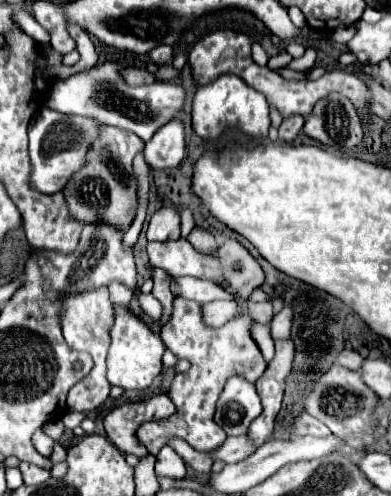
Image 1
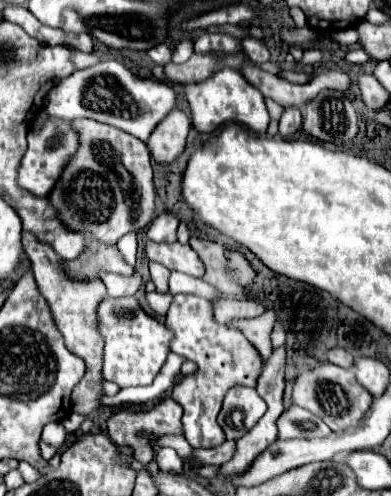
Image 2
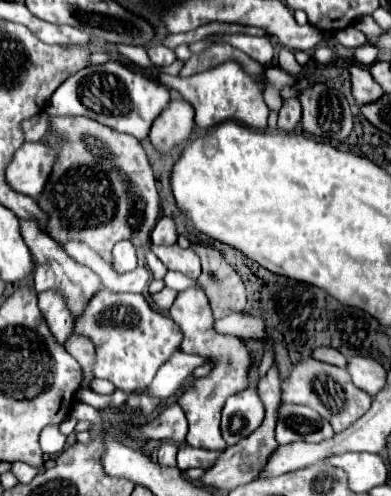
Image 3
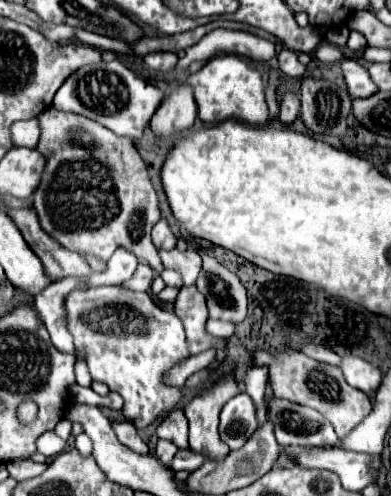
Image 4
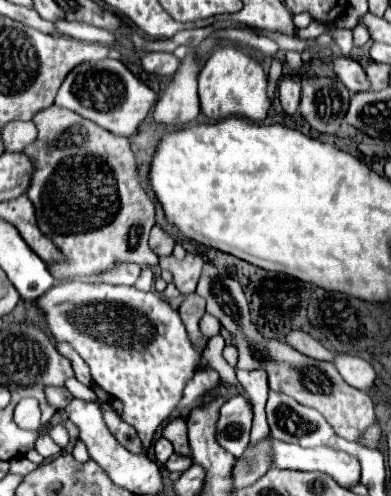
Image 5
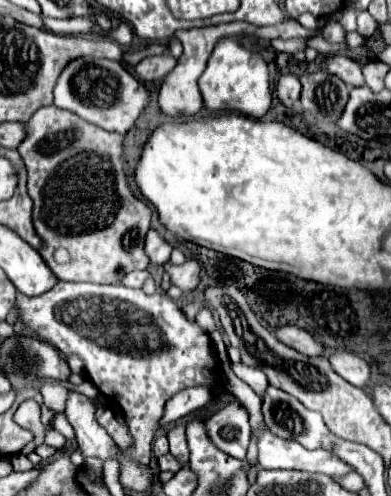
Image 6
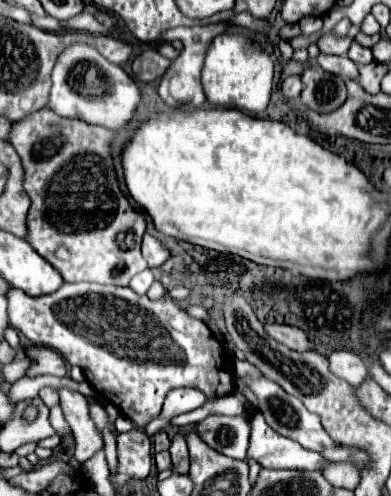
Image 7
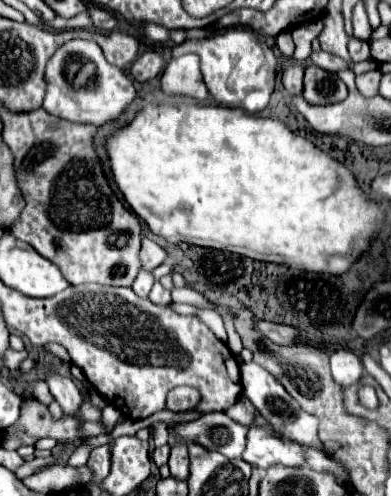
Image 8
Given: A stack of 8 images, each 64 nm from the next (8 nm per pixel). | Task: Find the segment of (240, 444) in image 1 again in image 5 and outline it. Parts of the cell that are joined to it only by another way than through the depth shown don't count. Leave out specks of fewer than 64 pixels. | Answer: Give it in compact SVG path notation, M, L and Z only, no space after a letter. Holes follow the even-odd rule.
M172 454L170 460L166 462L166 468L170 472L184 472L188 466L192 466L192 458L190 456L176 456L176 454Z

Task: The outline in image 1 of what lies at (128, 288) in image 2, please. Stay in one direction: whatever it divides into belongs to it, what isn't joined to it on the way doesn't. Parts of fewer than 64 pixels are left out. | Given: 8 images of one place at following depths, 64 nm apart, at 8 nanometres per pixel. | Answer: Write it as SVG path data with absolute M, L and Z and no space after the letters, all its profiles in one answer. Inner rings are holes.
M118 282L110 284L110 300L112 300L114 304L118 304L118 306L128 306L130 298L132 298L132 292L130 292L128 288L124 288L124 284L118 284Z

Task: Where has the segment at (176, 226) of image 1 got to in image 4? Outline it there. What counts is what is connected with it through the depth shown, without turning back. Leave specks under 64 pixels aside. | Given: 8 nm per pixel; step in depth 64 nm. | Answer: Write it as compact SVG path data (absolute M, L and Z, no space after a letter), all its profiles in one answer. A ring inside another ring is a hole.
M162 218L156 226L154 226L154 230L152 230L152 242L154 242L154 246L158 248L158 250L172 250L174 246L176 246L176 236L174 236L174 232L170 230L170 224Z

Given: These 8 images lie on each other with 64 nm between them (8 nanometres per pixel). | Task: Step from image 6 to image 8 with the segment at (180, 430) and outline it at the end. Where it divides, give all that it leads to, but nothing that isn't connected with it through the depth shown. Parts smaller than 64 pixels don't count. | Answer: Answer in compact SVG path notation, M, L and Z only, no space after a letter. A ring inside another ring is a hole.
M176 442L170 450L170 460L168 460L170 472L174 478L178 480L186 480L188 478L188 450L186 450L186 442Z

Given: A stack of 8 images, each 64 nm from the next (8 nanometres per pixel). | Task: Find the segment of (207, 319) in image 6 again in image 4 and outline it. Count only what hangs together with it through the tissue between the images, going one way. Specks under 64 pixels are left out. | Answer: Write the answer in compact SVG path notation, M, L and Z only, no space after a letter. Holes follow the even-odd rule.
M208 320L206 324L206 330L212 334L212 336L232 336L234 334L234 324L232 322L218 322L218 320Z

